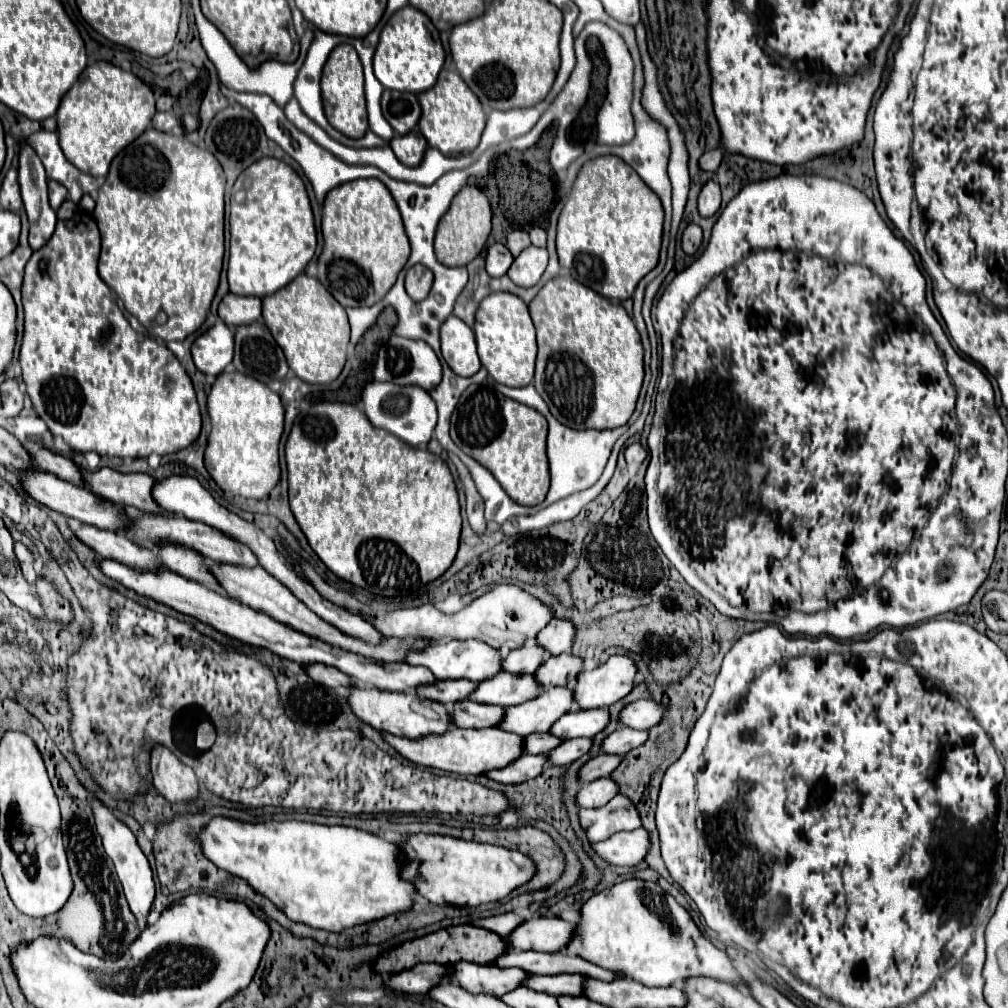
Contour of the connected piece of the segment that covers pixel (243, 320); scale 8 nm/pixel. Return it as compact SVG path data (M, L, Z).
M225 294L219 304L219 318L231 328L241 324L251 324L261 316L261 298L257 296L237 296Z

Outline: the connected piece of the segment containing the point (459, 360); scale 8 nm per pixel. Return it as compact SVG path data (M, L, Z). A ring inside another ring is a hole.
M465 322L451 324L451 336L441 336L441 354L459 376L473 376L481 368L475 334Z

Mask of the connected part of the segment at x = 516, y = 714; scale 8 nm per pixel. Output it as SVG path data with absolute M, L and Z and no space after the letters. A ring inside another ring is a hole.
M567 686L545 688L537 700L513 706L505 710L505 720L499 728L507 732L517 732L519 736L529 736L533 732L549 732L549 728L575 706L573 690Z

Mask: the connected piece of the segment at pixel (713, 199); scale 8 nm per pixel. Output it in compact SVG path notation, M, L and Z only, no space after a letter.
M707 182L699 194L699 214L709 218L721 208L721 190L717 182Z

